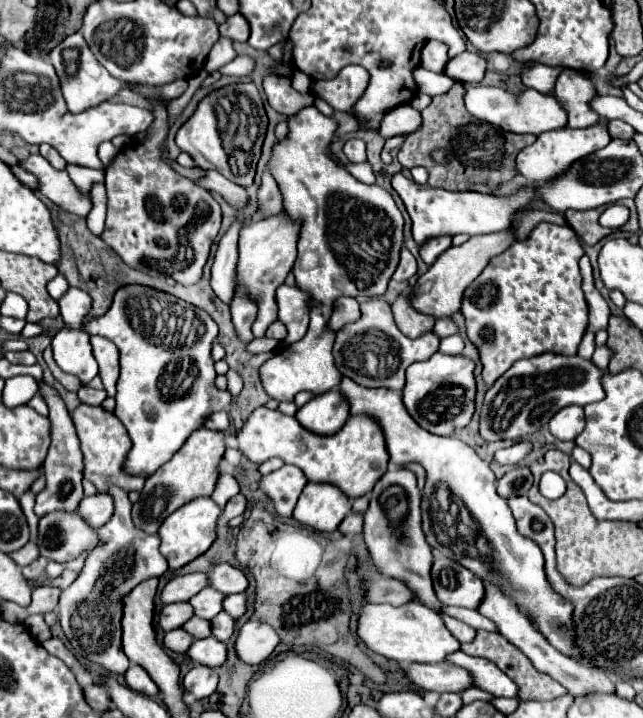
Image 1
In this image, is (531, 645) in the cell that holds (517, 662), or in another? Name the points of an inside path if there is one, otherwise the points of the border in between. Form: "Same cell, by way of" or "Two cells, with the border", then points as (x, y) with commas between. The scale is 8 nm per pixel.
Two cells, with the border (498, 632), (504, 638), (513, 642), (540, 672), (545, 672), (556, 682), (560, 682), (567, 690), (567, 693)

